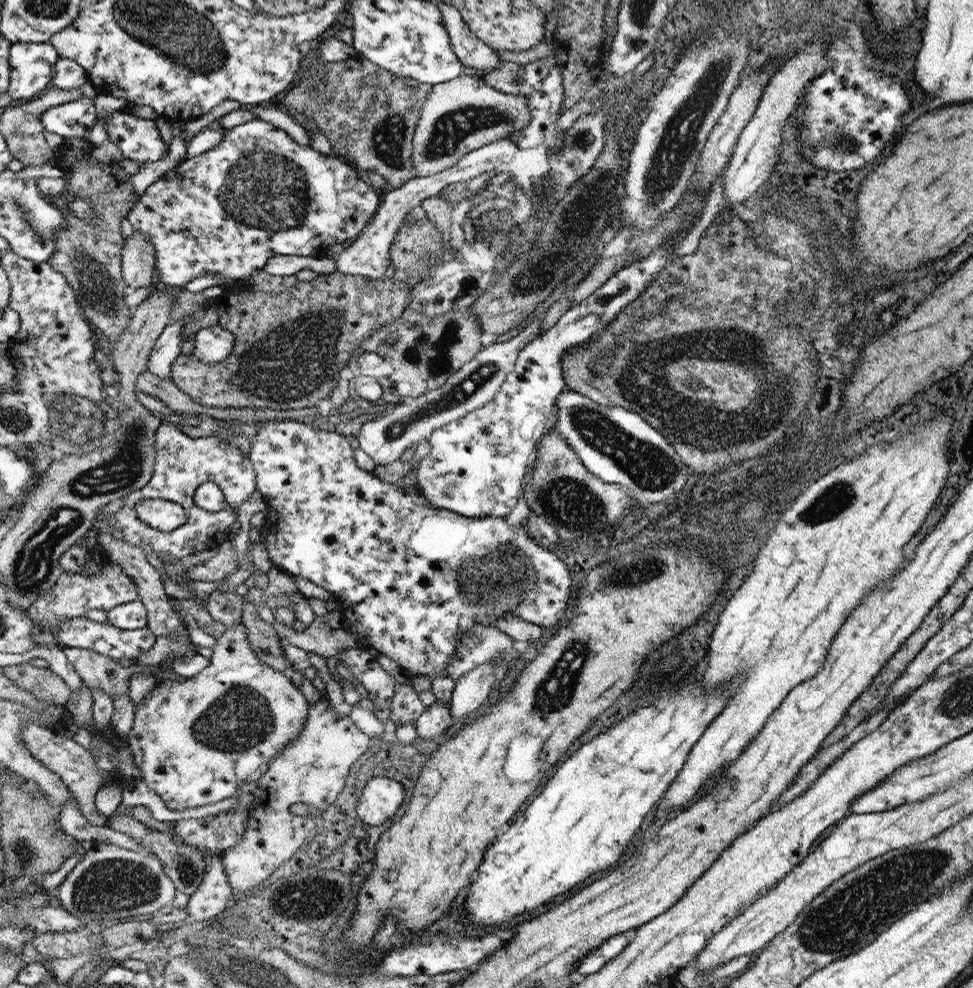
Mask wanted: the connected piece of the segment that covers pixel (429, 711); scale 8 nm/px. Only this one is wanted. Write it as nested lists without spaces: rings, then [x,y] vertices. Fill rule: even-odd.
[[[434,702],[426,707],[425,712],[417,719],[418,739],[435,739],[442,735],[454,719],[450,710],[451,702]]]

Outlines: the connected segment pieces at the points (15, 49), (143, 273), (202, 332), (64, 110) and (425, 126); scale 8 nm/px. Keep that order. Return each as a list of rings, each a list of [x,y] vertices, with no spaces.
[[[16,43],[11,47],[11,84],[7,93],[12,100],[36,98],[50,84],[52,68],[59,59],[55,45]]]
[[[137,231],[121,251],[121,272],[128,289],[142,288],[155,283],[156,258],[153,247]]]
[[[226,326],[202,328],[195,335],[192,355],[200,362],[216,364],[232,354],[234,342],[234,334]]]
[[[82,95],[66,104],[48,108],[40,116],[40,122],[42,130],[59,134],[64,139],[84,137],[96,123],[95,104],[92,99]]]
[[[467,71],[454,80],[432,85],[413,136],[414,177],[428,177],[451,168],[472,149],[524,129],[531,123],[530,119],[532,110],[528,108],[528,96],[498,91]]]

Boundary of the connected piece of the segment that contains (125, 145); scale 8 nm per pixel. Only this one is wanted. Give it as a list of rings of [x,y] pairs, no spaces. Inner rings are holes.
[[[127,106],[106,120],[108,138],[116,143],[125,158],[140,162],[162,160],[170,150],[156,127],[156,119],[141,119]]]

